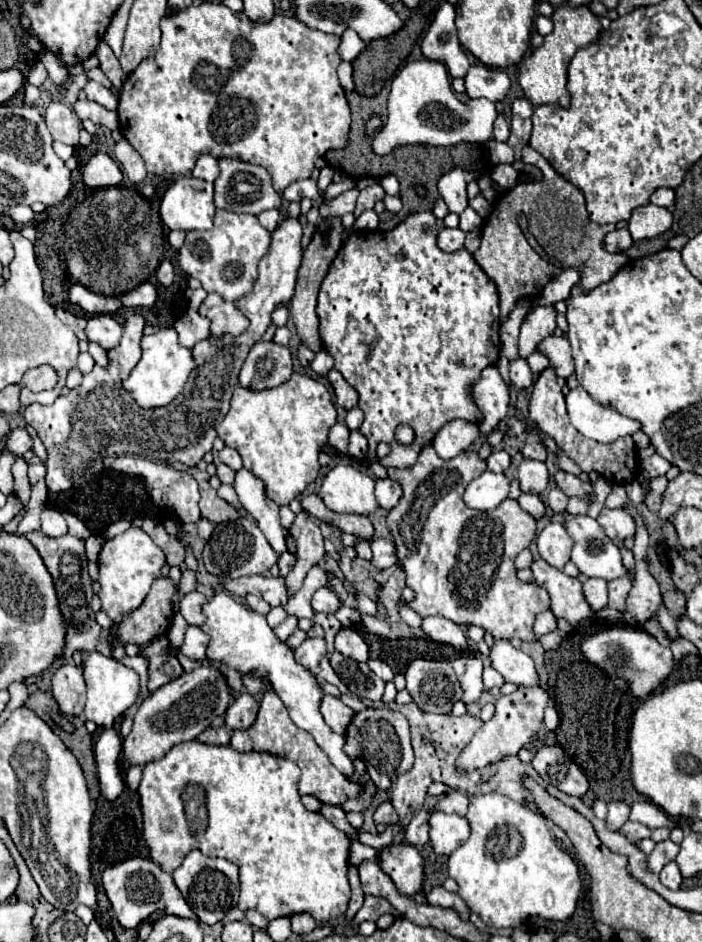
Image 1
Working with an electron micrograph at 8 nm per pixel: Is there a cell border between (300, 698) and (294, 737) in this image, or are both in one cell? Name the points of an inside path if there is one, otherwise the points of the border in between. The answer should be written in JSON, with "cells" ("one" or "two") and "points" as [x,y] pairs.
{"cells":"two","points":[[263,679],[269,678],[275,693],[287,708],[291,721],[297,727],[313,736],[319,749],[327,754],[329,761],[341,773],[353,778]]}

